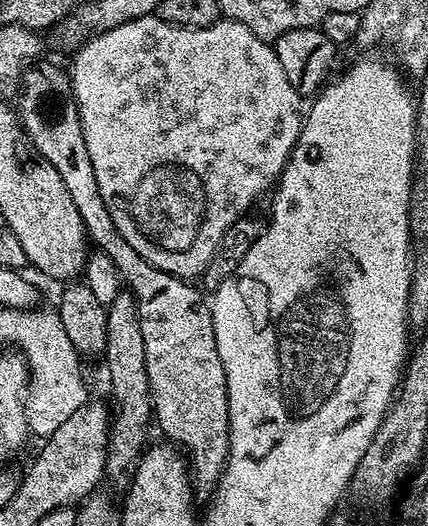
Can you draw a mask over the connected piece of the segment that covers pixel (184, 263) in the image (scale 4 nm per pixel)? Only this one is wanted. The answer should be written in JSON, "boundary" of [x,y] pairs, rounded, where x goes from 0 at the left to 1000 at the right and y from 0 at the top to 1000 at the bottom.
{"boundary":[[[362,30],[325,34],[311,42],[276,46],[276,53],[257,53],[224,67],[222,72],[206,74],[185,95],[175,97],[171,110],[178,112],[168,118],[164,146],[168,173],[178,184],[178,202],[187,207],[187,257],[201,266],[201,289],[210,289],[210,312],[220,312],[220,335],[229,342],[229,357],[243,382],[257,380],[273,369],[273,363],[285,363],[287,354],[299,354],[299,338],[325,337],[325,331],[343,323],[346,316],[369,308],[439,308],[442,316],[458,317],[460,329],[470,331],[484,348],[491,378],[486,422],[479,424],[477,437],[470,439],[470,449],[458,456],[456,468],[449,468],[437,487],[428,483],[390,485],[383,490],[367,490],[360,500],[409,529],[456,530],[453,525],[465,513],[477,513],[493,502],[495,481],[512,471],[523,443],[586,395],[589,382],[614,365],[617,352],[624,346],[643,348],[664,329],[664,314],[682,298],[682,285],[692,278],[692,268],[701,264],[703,181],[692,179],[687,167],[678,167],[678,152],[668,152],[668,137],[659,137],[659,122],[650,122],[643,93],[619,74],[593,68],[584,53],[540,38],[516,38],[502,42],[498,49],[442,53],[407,49],[400,42],[383,42]]]}

